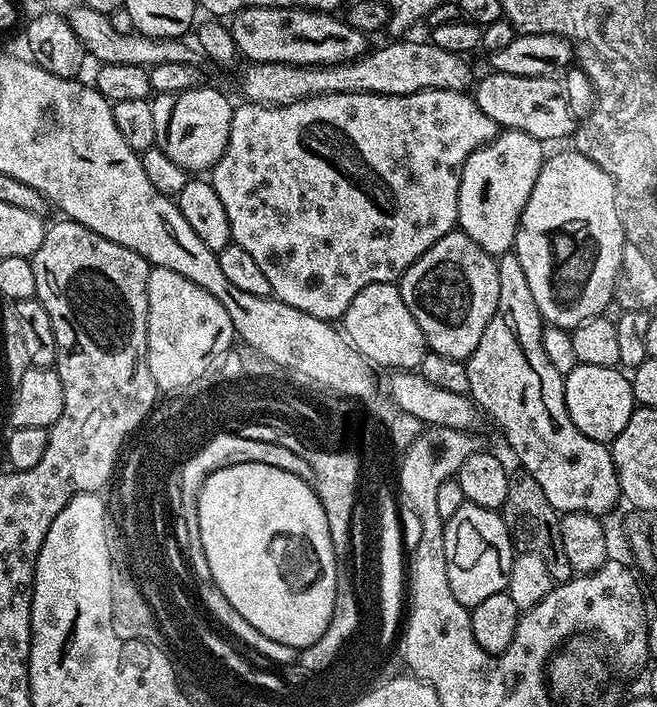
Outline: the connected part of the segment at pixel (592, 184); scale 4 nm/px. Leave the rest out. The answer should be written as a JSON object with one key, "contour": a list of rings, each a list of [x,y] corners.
{"contour":[[[575,150],[549,155],[520,215],[514,245],[541,317],[549,325],[571,330],[601,315],[603,307],[614,300],[612,291],[622,266],[625,243],[620,211],[616,209],[616,187],[610,174]]]}

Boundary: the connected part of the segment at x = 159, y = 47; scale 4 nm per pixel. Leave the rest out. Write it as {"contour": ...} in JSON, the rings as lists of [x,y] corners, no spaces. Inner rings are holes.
{"contour":[[[77,4],[71,11],[67,11],[67,18],[71,29],[77,34],[89,57],[96,58],[99,63],[142,65],[152,67],[165,62],[182,62],[183,64],[196,64],[196,52],[187,43],[187,39],[154,39],[143,36],[137,32],[120,32],[110,25],[109,15],[105,12],[92,10],[83,4]]]}

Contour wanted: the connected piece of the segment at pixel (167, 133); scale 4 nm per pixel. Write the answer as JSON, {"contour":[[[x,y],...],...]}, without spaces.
{"contour":[[[201,86],[174,94],[159,93],[151,101],[156,144],[177,169],[189,174],[207,173],[220,161],[230,138],[234,104],[216,88]]]}

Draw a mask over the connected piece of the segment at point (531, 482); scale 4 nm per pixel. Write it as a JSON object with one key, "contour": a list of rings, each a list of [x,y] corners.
{"contour":[[[523,470],[517,473],[517,476],[515,473],[509,479],[506,502],[502,509],[504,525],[508,527],[508,537],[512,539],[517,553],[538,554],[538,558],[546,562],[546,570],[552,575],[553,581],[556,584],[565,584],[573,579],[574,573],[566,560],[566,554],[563,553],[560,534],[561,513],[546,500],[542,488],[538,486],[538,482],[531,477],[531,474]]]}

